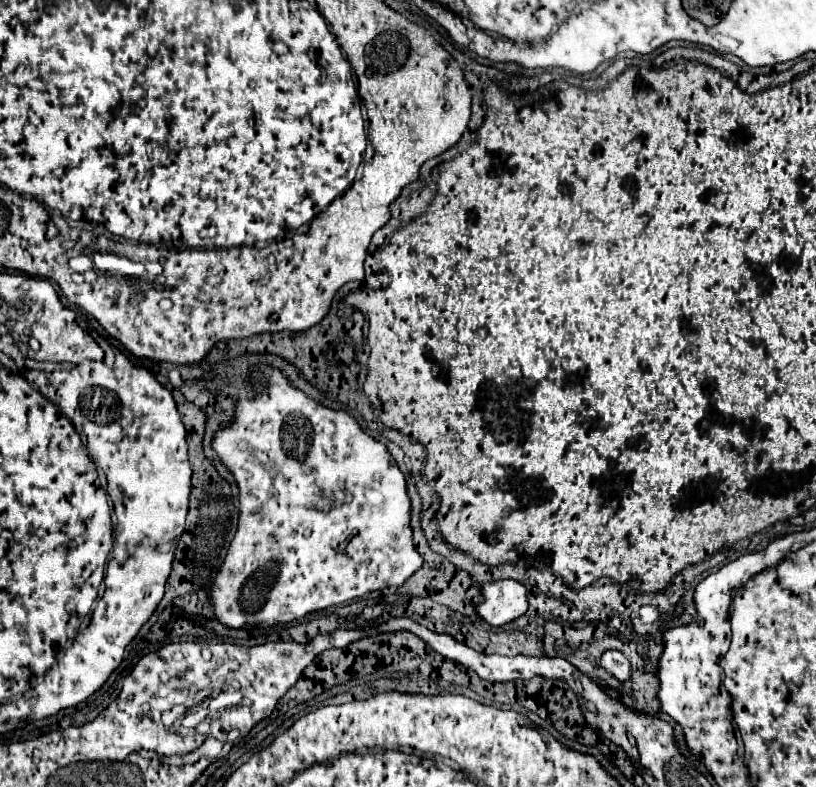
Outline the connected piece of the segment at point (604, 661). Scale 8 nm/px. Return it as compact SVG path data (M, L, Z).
M607 651L601 657L601 667L605 671L609 671L611 675L615 675L619 681L625 681L631 677L631 667L629 667L629 659L625 655L621 655L619 651Z

